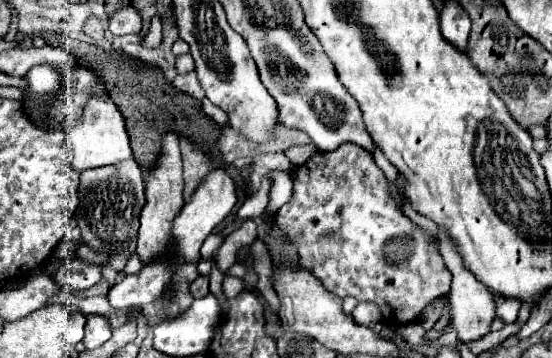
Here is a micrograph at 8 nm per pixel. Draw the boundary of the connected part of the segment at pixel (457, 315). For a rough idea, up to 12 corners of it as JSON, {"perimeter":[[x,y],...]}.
{"perimeter":[[444,232],[442,254],[452,276],[450,322],[426,330],[428,342],[452,328],[464,342],[490,332],[494,296],[472,272]]}

